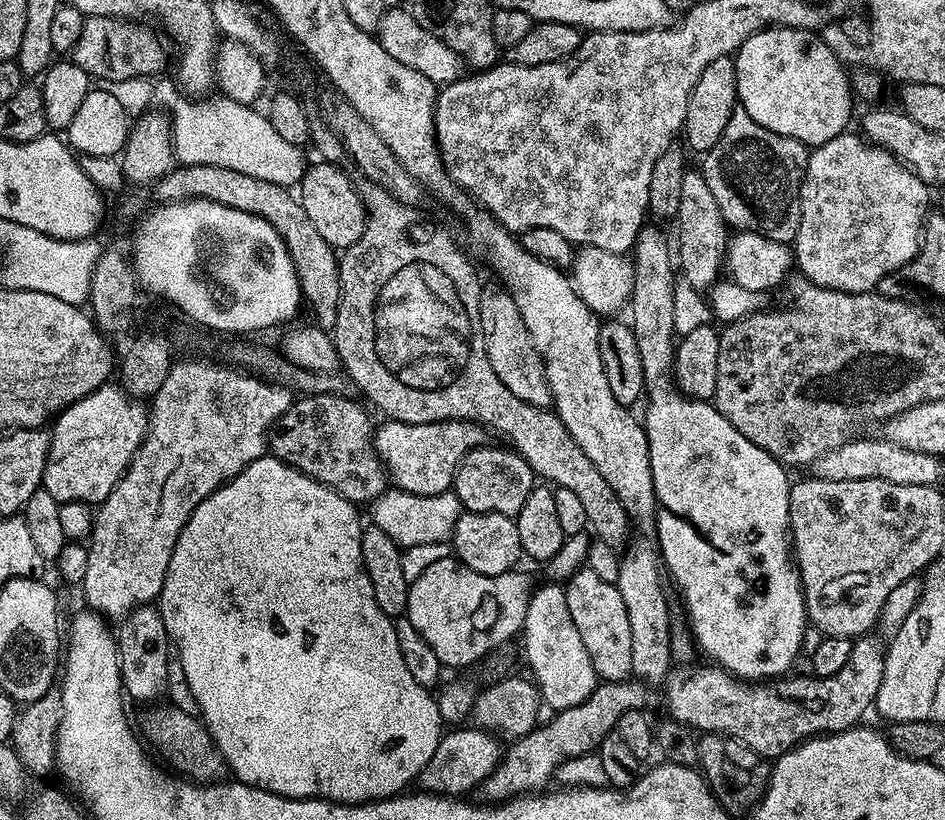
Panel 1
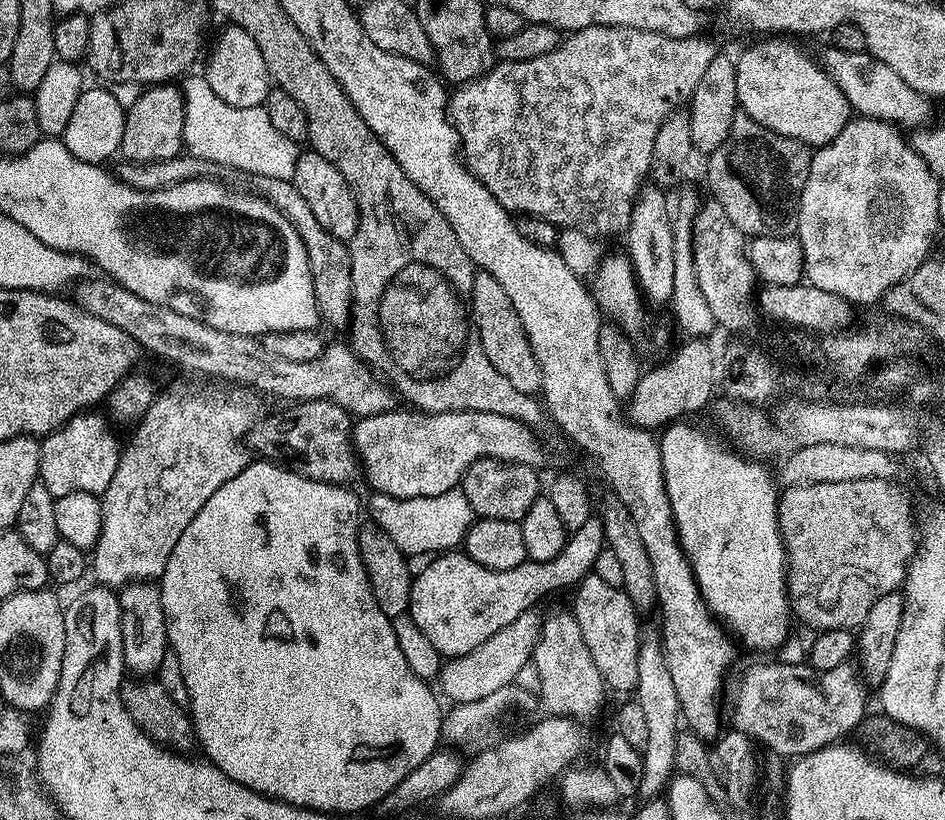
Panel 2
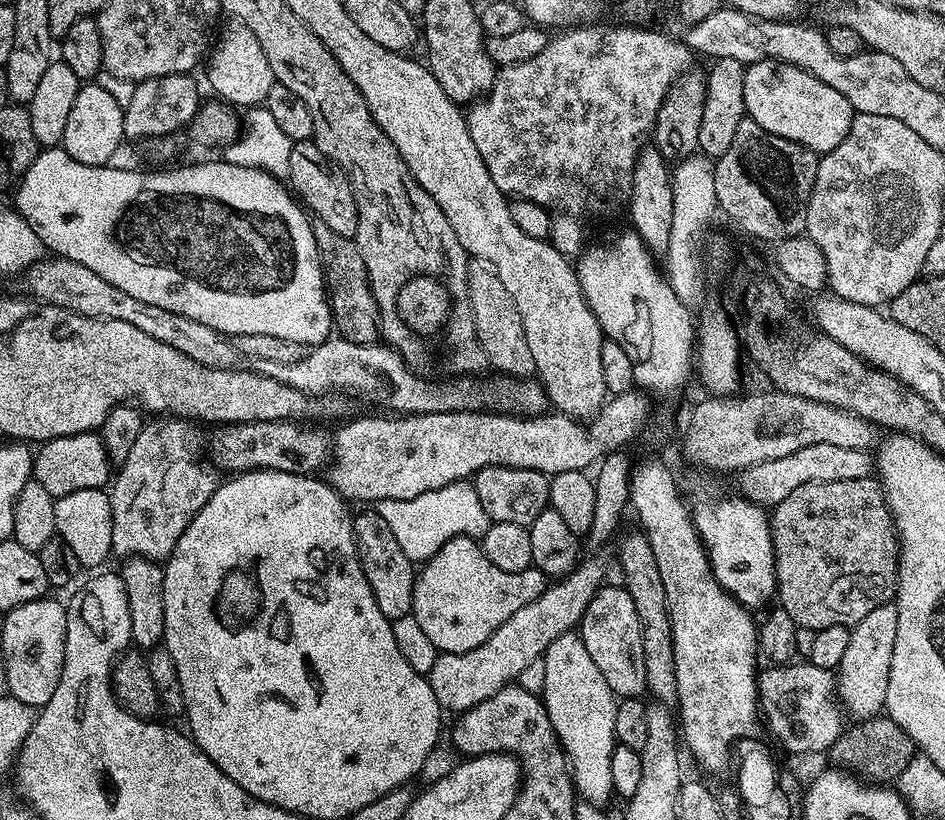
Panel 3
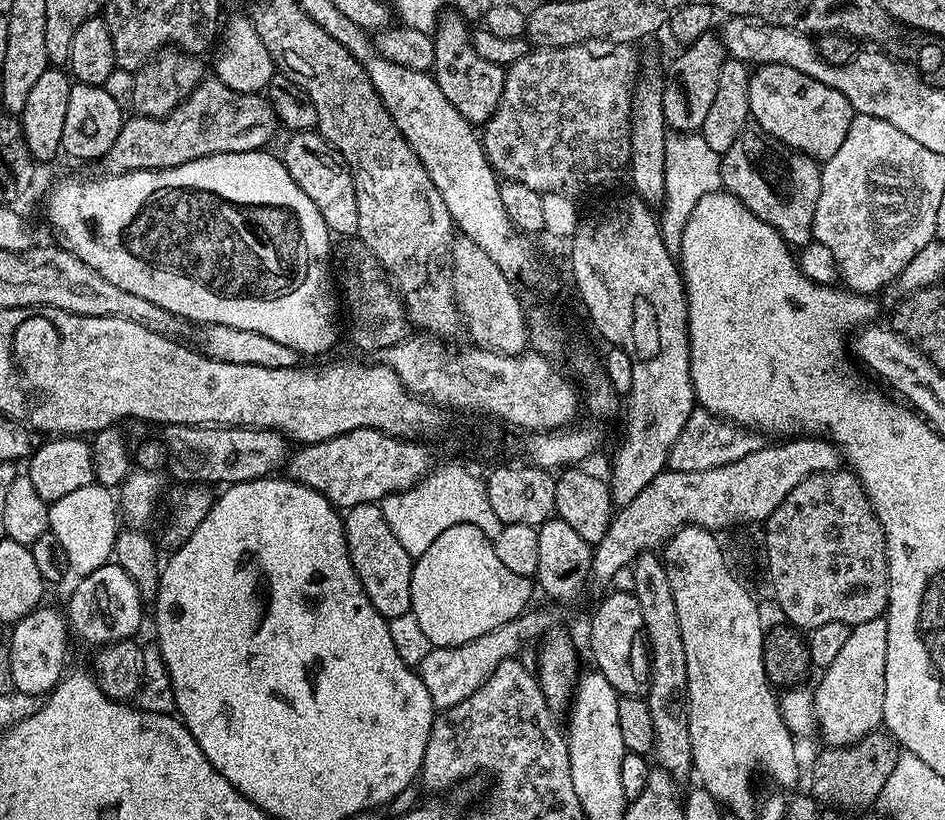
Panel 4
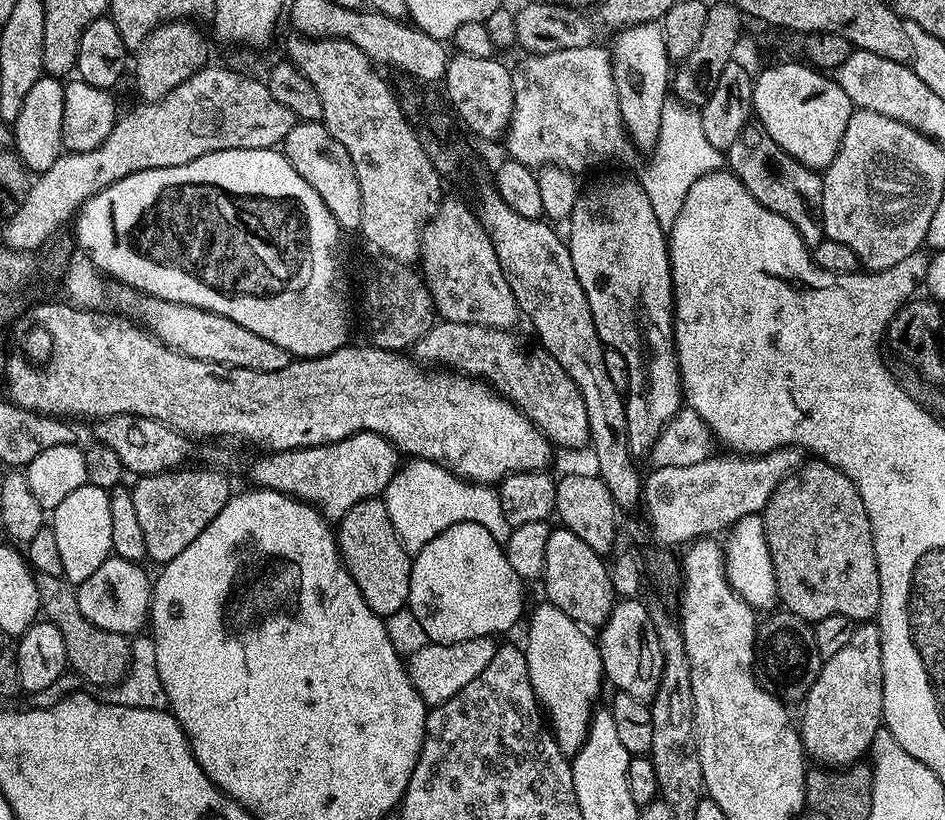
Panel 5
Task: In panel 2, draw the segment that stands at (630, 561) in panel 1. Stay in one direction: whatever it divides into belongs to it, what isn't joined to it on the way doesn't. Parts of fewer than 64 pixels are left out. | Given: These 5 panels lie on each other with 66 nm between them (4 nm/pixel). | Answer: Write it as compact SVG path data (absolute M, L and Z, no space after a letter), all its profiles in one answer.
M655 631L643 633L638 650L638 682L634 693L646 717L646 746L642 749L644 765L642 766L642 786L640 796L656 796L665 791L668 781L674 775L674 742L676 733L681 731L682 717L678 694L674 690L674 678L666 666L664 645Z

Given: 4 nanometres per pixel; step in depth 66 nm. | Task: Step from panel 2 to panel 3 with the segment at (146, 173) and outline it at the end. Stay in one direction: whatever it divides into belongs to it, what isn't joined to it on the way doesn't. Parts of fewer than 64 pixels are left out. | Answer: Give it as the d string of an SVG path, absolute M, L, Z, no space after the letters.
M312 220L312 229L314 238L318 246L320 255L320 266L324 270L324 282L328 293L328 305L332 308L332 322L335 331L344 339L359 344L371 344L380 336L380 318L376 310L376 300L372 297L372 287L368 284L368 275L366 274L366 262L362 262L362 254L358 250L355 239L351 236L334 234L330 226L321 220Z

